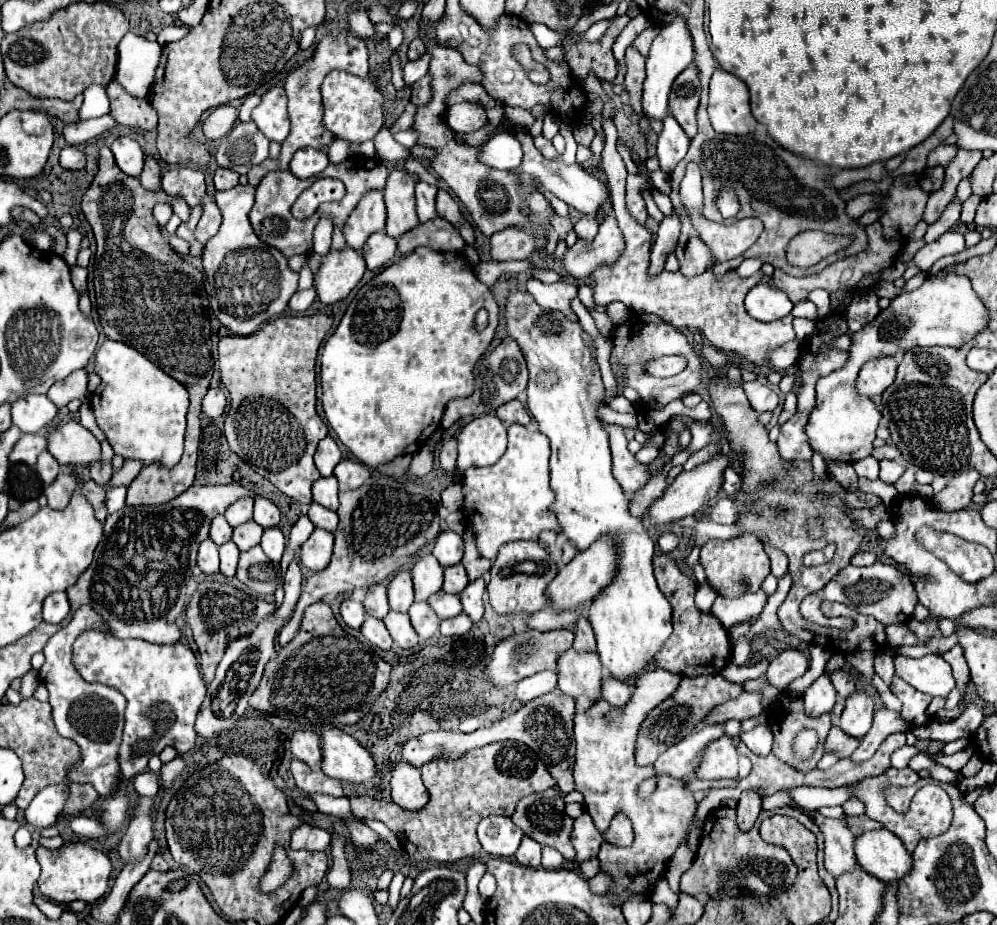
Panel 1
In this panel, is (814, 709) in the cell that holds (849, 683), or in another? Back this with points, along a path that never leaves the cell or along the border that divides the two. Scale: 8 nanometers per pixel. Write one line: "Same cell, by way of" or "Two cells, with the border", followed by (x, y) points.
Two cells, with the border (830, 674), (831, 682), (833, 683), (833, 686), (835, 687), (835, 690), (838, 692), (839, 696)

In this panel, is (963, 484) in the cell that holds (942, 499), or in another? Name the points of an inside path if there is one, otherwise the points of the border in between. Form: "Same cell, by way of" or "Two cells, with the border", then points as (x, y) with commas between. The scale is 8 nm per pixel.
Same cell, by way of (953, 491)

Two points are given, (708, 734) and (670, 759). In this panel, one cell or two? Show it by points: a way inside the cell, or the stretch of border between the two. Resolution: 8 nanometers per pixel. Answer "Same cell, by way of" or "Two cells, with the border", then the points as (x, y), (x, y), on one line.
Same cell, by way of (689, 751)

